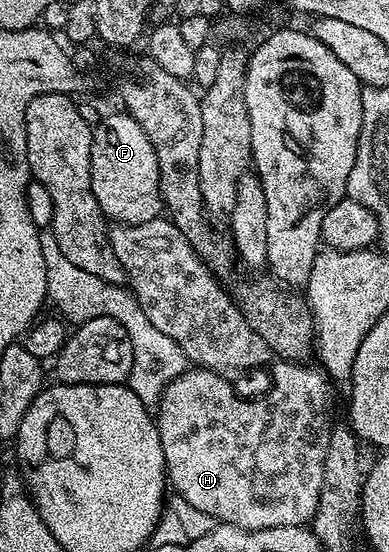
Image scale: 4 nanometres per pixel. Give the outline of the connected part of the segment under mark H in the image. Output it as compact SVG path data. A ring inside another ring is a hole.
M277 360L271 366L272 369L272 390L265 397L257 401L247 401L239 397L232 390L232 385L227 376L223 373L216 373L213 369L202 369L189 367L178 379L174 379L166 387L166 391L160 397L160 403L154 413L154 420L160 438L162 439L162 455L164 456L164 472L169 486L172 485L174 493L186 499L186 503L204 511L207 515L222 525L233 525L239 529L273 529L274 527L290 527L291 525L307 526L318 507L318 495L322 491L322 467L326 459L326 443L330 443L332 434L333 418L328 418L328 400L332 393L328 390L329 378L319 368L311 369L311 364L297 363L295 361Z

